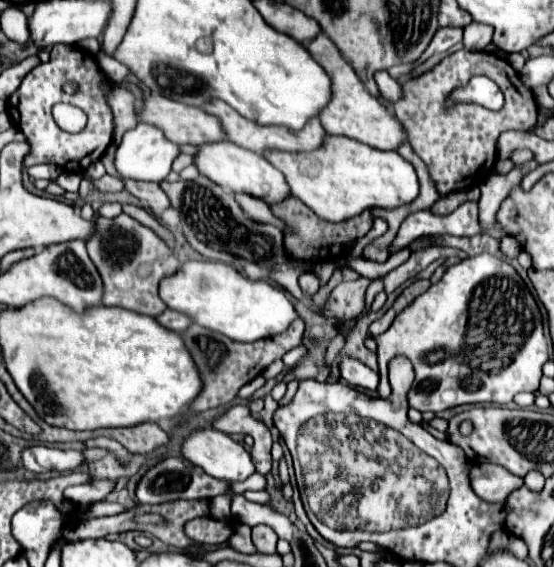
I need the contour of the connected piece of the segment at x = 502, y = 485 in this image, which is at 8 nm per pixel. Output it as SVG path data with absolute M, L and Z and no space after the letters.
M480 463L470 469L470 485L478 497L490 503L504 503L504 499L524 485L522 477L506 471L500 465Z

